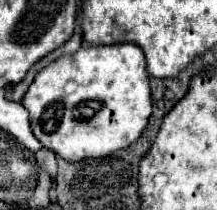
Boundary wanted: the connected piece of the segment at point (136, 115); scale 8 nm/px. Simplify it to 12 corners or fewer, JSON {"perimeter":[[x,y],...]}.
{"perimeter":[[89,45],[39,71],[33,135],[65,161],[133,145],[145,53]]}

